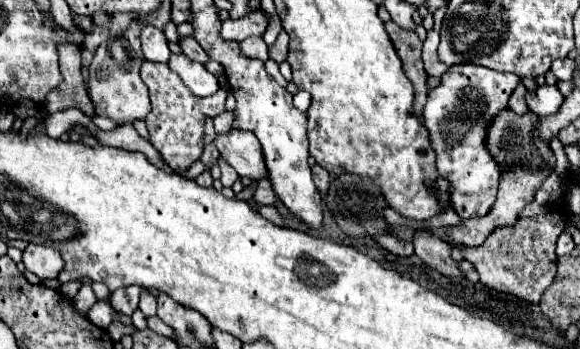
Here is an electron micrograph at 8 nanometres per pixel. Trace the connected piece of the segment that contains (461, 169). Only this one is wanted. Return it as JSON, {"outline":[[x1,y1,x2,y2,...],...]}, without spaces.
{"outline":[[462,63,448,69,442,75,442,85,428,93,428,103,422,113,424,123,438,155,438,171,452,183,450,199,460,219,474,215,482,217,496,201,500,169,484,147,486,127,498,109,508,105,508,99,518,83,520,79,512,73,498,73,480,65]]}

